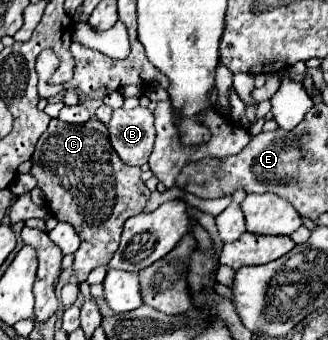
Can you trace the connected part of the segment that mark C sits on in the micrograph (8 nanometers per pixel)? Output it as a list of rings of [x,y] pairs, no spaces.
[[[95,118],[85,124],[51,120],[35,146],[31,162],[31,174],[45,192],[49,212],[59,222],[71,224],[81,238],[81,246],[73,258],[73,270],[79,282],[85,282],[93,268],[109,264],[119,248],[125,220],[139,214],[151,194],[141,180],[141,168],[127,166],[119,160],[109,144],[107,126]]]

